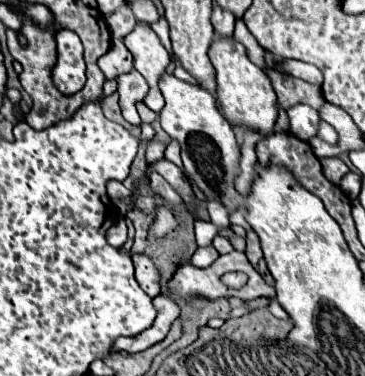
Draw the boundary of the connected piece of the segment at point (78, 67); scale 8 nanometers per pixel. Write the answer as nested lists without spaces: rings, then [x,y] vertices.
[[[58,28],[54,40],[58,46],[58,60],[52,68],[52,82],[54,86],[68,86],[68,92],[78,92],[86,84],[82,40],[68,28]]]

